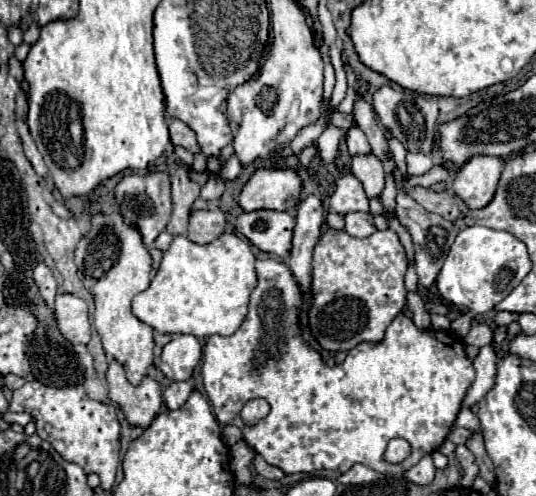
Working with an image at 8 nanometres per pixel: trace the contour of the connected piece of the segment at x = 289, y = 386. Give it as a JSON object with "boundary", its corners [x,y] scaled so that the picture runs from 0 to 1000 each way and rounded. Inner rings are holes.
{"boundary":[[[483,520],[476,528],[476,540],[479,540],[479,560],[483,560],[483,573],[476,577],[476,585],[468,589],[468,605],[465,605],[465,629],[461,629],[461,641],[453,645],[453,653],[446,657],[446,665],[431,677],[394,677],[382,694],[382,706],[379,706],[379,762],[382,762],[382,786],[386,786],[386,798],[390,798],[390,810],[394,819],[401,819],[401,839],[412,855],[435,855],[442,859],[450,871],[453,871],[453,883],[461,887],[461,895],[479,911],[487,915],[502,935],[509,940],[521,940],[532,956],[547,956],[547,952],[588,952],[588,948],[599,948],[599,944],[610,944],[610,948],[632,948],[632,952],[647,952],[662,931],[670,935],[681,935],[685,944],[700,948],[700,952],[711,952],[711,956],[722,956],[722,960],[748,960],[752,952],[759,952],[767,940],[774,940],[789,919],[797,915],[808,915],[823,895],[826,887],[834,883],[841,859],[845,859],[845,847],[853,843],[853,831],[860,823],[860,806],[875,782],[875,774],[886,766],[886,746],[882,746],[882,734],[879,726],[871,722],[868,714],[868,690],[864,681],[856,681],[849,669],[834,665],[834,669],[819,669],[819,665],[782,665],[767,641],[759,641],[752,629],[744,637],[737,637],[737,645],[726,653],[722,669],[718,669],[718,681],[703,694],[692,694],[692,690],[677,690],[670,698],[662,698],[659,706],[651,706],[647,714],[647,726],[636,734],[636,738],[621,738],[614,742],[603,726],[599,726],[599,714],[588,710],[584,702],[576,702],[565,681],[562,681],[562,669],[558,669],[558,657],[554,657],[554,633],[558,633],[558,617],[562,617],[562,585],[539,544],[539,536],[517,520]],[[468,802],[494,802],[506,819],[502,835],[483,847],[476,859],[461,859],[453,855],[450,847],[450,823],[468,806]],[[729,883],[756,883],[759,891],[767,891],[767,903],[771,903],[771,915],[752,931],[752,935],[722,935],[715,927],[715,911],[722,903],[722,891]]]}

